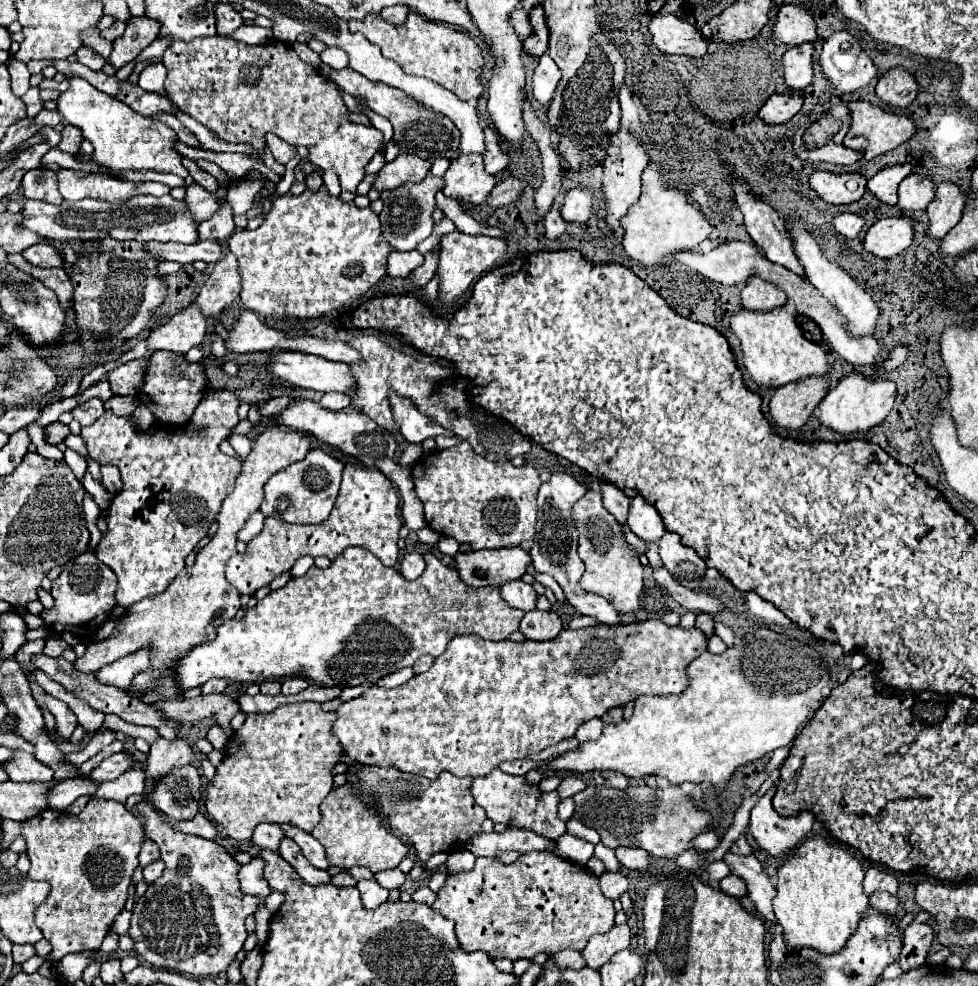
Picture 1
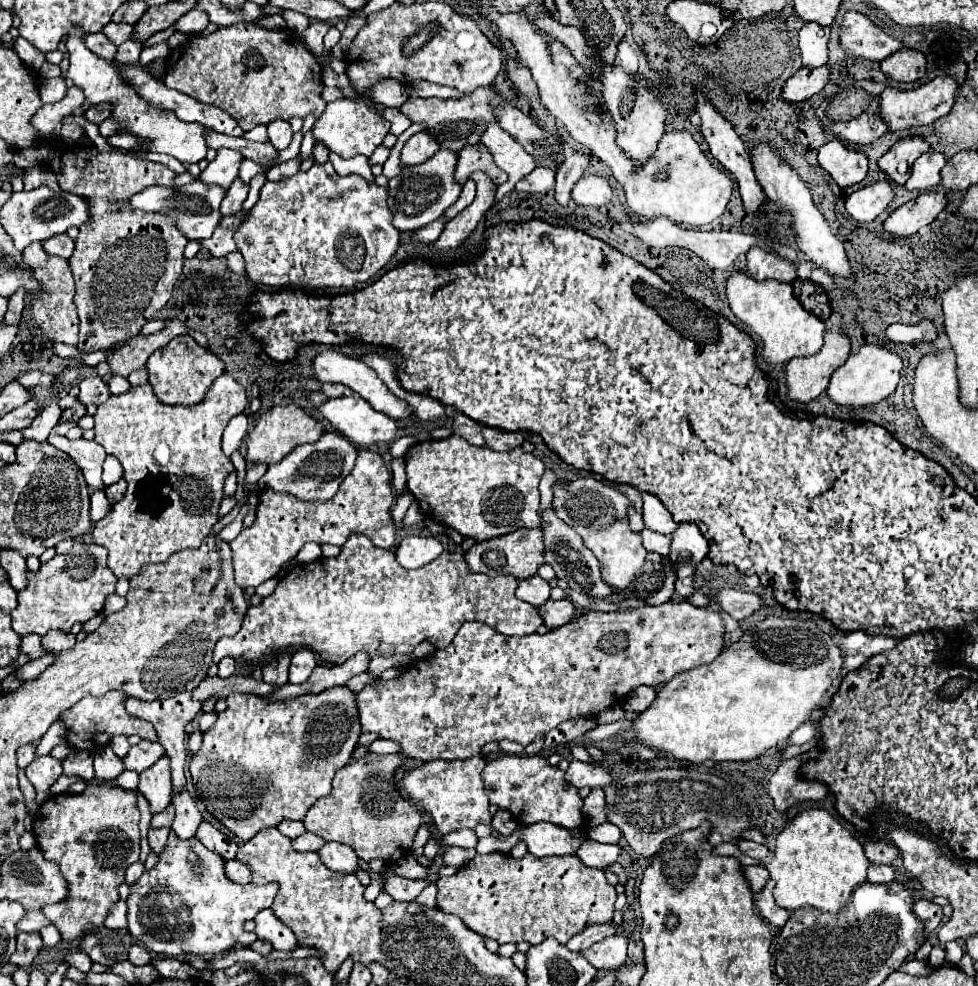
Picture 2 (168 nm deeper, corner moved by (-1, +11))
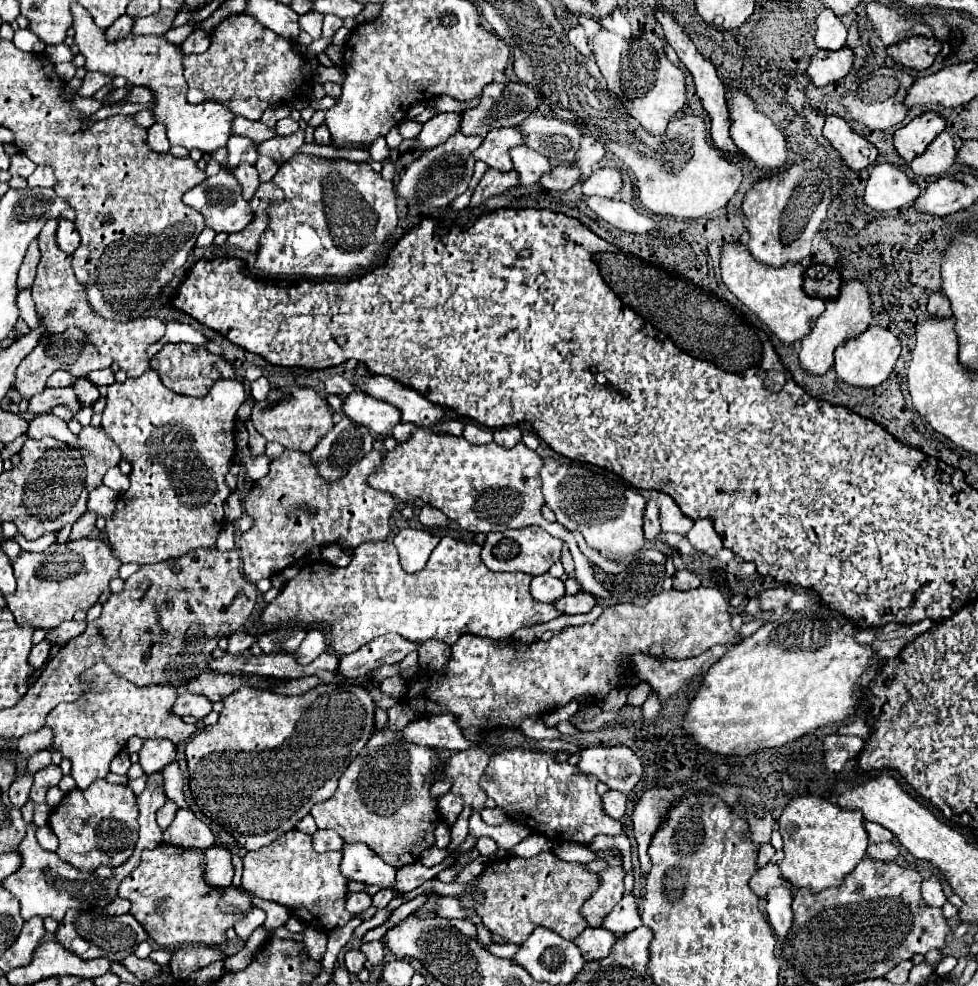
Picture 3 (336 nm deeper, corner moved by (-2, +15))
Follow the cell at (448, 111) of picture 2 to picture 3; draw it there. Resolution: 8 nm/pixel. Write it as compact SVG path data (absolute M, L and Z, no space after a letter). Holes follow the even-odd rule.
M490 83L484 89L480 105L462 113L460 131L466 135L486 137L486 133L494 127L516 127L516 125L520 125L530 115L530 111L534 113L536 109L538 109L538 91L534 87L524 85L524 83L504 83L504 85Z

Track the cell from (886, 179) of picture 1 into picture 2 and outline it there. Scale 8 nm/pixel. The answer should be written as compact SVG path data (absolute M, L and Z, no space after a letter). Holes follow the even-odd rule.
M907 137L897 141L877 163L881 171L891 177L893 183L905 185L915 159L921 157L925 151L929 151L929 143L925 143L921 137Z

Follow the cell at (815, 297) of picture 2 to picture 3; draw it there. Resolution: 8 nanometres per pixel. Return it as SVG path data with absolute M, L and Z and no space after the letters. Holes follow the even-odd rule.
M812 263L804 275L804 291L822 299L838 297L842 277L834 267Z

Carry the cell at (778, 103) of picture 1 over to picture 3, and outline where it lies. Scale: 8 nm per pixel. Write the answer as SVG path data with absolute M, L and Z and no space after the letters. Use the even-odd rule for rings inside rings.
M848 47L838 49L838 51L820 49L810 61L808 75L814 85L822 87L822 85L830 85L830 83L836 83L842 77L846 77L848 71L852 69L852 65L854 65L852 49L848 49Z

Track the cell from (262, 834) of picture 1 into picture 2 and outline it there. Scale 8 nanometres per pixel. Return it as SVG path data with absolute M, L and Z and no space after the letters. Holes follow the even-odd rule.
M281 821L277 825L277 829L285 835L285 837L297 837L301 833L305 833L305 827L301 821Z

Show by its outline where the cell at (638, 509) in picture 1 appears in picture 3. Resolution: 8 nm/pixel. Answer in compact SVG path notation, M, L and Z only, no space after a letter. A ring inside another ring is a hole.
M658 493L658 503L660 503L660 525L662 525L662 531L672 531L672 533L686 535L690 531L690 527L694 525L694 519L686 517L680 511L680 507L676 505L676 501L666 493Z

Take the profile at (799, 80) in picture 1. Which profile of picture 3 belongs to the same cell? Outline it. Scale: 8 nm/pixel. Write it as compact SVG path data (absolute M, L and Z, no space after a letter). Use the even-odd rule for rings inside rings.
M824 9L816 19L818 31L816 31L816 45L818 49L842 49L846 43L846 27L842 25L840 17L834 15L832 9Z

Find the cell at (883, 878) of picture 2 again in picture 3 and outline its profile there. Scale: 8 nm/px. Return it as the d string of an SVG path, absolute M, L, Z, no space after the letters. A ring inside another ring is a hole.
M870 843L868 855L870 855L870 859L876 859L876 861L892 861L892 859L896 859L898 849L894 843Z

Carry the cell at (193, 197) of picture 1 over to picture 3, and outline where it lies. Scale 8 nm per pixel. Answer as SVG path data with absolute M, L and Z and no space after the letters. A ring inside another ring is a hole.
M232 135L228 141L228 167L224 167L226 171L234 169L234 165L242 163L242 161L250 161L256 163L258 159L258 143L250 141L248 137L240 137L240 135Z

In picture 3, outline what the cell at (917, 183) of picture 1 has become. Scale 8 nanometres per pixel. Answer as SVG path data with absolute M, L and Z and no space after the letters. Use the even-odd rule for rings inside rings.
M942 131L928 147L922 155L918 155L912 163L910 169L916 175L944 175L956 161L956 147L954 147L954 139Z

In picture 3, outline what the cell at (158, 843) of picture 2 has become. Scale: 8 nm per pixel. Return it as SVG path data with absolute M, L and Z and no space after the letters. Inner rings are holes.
M166 799L166 805L158 811L158 825L160 829L168 829L172 819L176 817L176 811L178 811L178 805L172 801L172 799Z

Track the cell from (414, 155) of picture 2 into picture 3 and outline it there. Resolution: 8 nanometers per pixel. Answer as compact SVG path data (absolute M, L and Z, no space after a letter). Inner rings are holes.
M438 113L434 119L424 123L424 129L416 139L418 145L422 149L430 149L444 143L450 135L458 131L460 119L462 119L462 113Z

